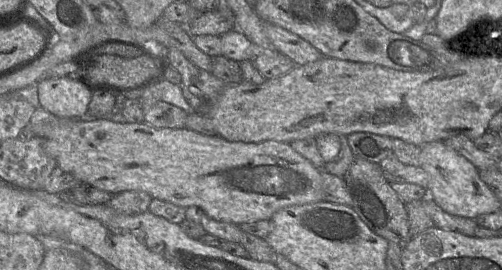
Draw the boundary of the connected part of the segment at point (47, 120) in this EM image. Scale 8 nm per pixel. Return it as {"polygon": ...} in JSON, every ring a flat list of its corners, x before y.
{"polygon":[[41,106,35,109,30,119,30,136,43,138,44,150,56,161,57,167,73,174,81,183,112,195,143,191,152,198,183,208,197,206,210,218,235,225,270,220,282,208,323,201,321,169,292,149,289,143,229,141,186,128,156,128,145,122,120,123,109,118,62,118]]}

